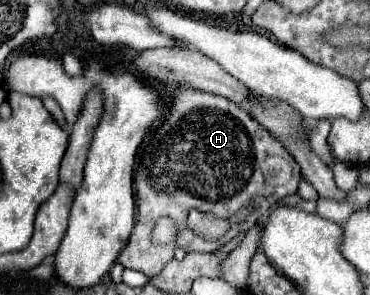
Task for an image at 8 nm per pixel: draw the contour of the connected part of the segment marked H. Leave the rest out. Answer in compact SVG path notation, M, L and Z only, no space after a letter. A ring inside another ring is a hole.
M164 84L160 92L164 92L166 98L170 100L170 110L164 116L162 124L154 126L138 148L136 172L134 172L136 174L134 176L136 204L138 204L136 226L134 226L128 246L118 256L118 262L124 268L140 270L148 278L154 278L164 270L164 266L174 258L176 248L184 248L186 252L214 252L228 238L232 238L232 236L226 236L226 238L210 242L210 240L202 240L198 236L192 236L190 230L186 230L186 214L192 208L202 210L202 212L210 212L210 214L216 214L222 218L228 218L230 214L238 212L238 208L248 206L248 204L256 204L256 202L258 202L258 208L262 206L262 210L264 210L264 208L274 206L284 196L296 194L298 180L302 178L300 166L288 154L288 150L236 102L230 102L228 98L208 94L202 90L194 90L188 86ZM162 216L168 216L176 222L178 234L172 244L158 246L158 244L152 244L152 230L156 226L156 220Z

